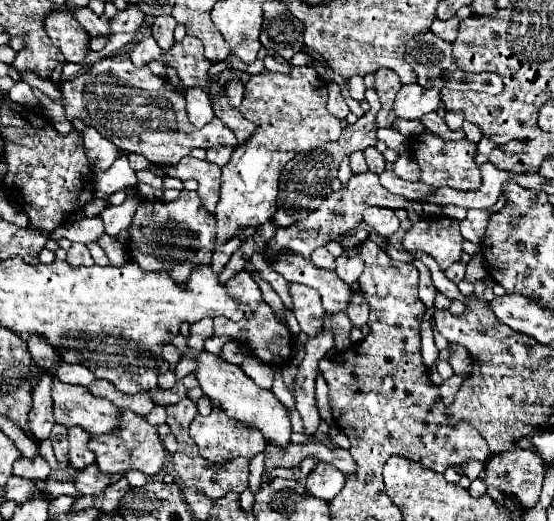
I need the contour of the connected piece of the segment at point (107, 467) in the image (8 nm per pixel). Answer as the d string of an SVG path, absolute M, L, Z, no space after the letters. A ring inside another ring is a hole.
M123 409L123 421L121 425L139 425L139 427L119 427L113 433L107 435L95 436L89 441L89 449L95 451L97 455L97 465L103 473L125 473L129 469L139 469L147 476L157 474L165 460L166 450L159 437L157 427L151 427L151 423L147 421L147 417L137 415L129 409Z

